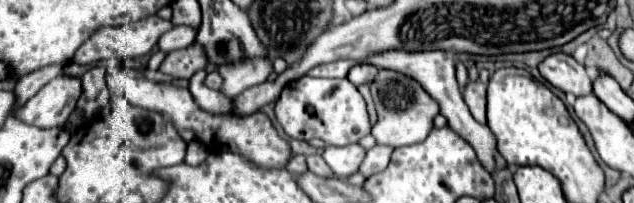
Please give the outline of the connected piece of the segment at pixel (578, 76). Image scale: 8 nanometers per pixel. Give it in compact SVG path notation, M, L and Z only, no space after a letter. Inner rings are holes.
M557 52L547 56L539 64L541 76L561 92L571 92L575 96L585 96L591 92L591 78L583 64L579 64L573 56Z

